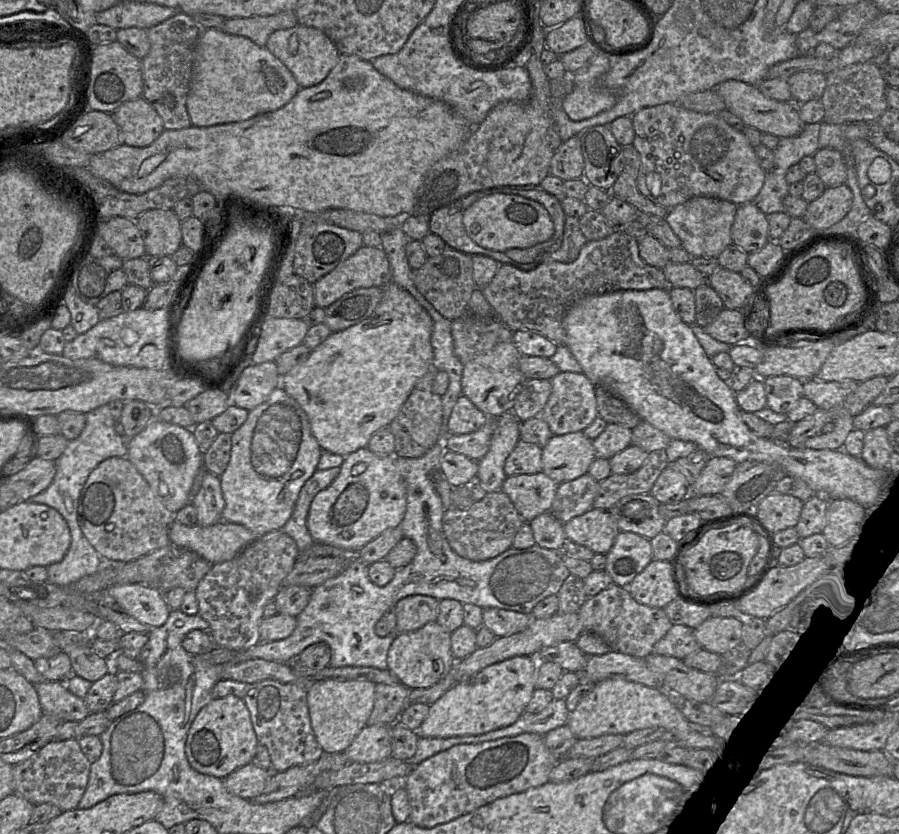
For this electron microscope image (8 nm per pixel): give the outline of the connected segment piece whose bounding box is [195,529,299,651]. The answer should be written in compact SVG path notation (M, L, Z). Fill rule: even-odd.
M282 529L270 531L247 545L235 558L213 564L195 589L199 610L198 614L209 622L209 633L218 647L232 651L242 651L260 642L259 628L263 620L264 606L273 600L282 581L293 568L299 557L296 542Z

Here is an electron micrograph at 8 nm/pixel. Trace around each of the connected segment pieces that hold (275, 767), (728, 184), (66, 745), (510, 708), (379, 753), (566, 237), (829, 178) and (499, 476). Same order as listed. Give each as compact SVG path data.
M266 679L250 684L242 699L249 710L258 743L269 752L272 772L316 761L325 753L311 727L307 688L303 684Z
M664 103L664 104L656 105L656 106L642 108L641 110L637 111L636 113L634 113L631 116L631 120L632 120L632 125L633 125L633 128L634 128L634 139L633 139L633 142L632 142L631 145L637 150L637 152L640 155L640 159L641 159L640 172L645 177L646 183L649 185L649 188L651 189L651 190L647 190L646 187L643 184L639 183L639 172L638 172L638 190L641 194L646 196L649 200L651 200L651 201L653 201L653 202L655 202L659 205L662 205L666 208L673 208L674 206L676 206L680 203L683 203L686 200L692 198L694 196L706 196L706 197L714 197L714 198L720 198L720 199L723 199L723 200L728 200L728 201L734 202L735 204L739 205L739 204L743 204L743 203L746 203L746 202L753 202L754 198L757 196L760 189L762 188L764 180L765 180L766 172L762 169L762 167L760 166L760 164L758 162L757 156L756 156L755 151L754 151L754 147L749 143L746 136L741 131L739 131L739 130L735 129L734 127L732 127L731 125L729 125L717 113L713 113L713 112L702 113L702 112L697 112L697 111L694 111L694 110L689 110L689 109L683 108L683 107L681 107L681 106L679 106L675 103Z
M53 740L23 762L13 765L15 794L34 806L52 803L62 812L77 808L85 792L91 766L91 761L82 752L78 740Z
M515 656L494 663L456 683L430 705L429 713L417 730L417 735L426 738L480 735L512 725L525 712L537 688L538 664L535 657Z
M391 725L366 726L344 754L351 762L375 763L391 757Z
M572 216L565 217L564 233L558 250L548 252L539 257L539 261L557 261L571 263L579 255L581 248L587 243L587 239L579 228L579 221Z
M819 148L813 158L816 164L815 173L821 178L826 187L844 184L847 167L843 154L833 148Z
M510 410L498 416L497 427L493 433L489 450L478 462L476 480L487 493L502 490L503 482L507 477L504 472L505 461L520 439L520 421L514 413Z

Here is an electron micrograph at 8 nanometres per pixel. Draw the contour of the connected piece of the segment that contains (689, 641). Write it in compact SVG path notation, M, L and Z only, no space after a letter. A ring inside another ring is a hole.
M673 624L667 633L656 642L653 653L683 659L699 649L703 648L700 647L694 637L693 628Z

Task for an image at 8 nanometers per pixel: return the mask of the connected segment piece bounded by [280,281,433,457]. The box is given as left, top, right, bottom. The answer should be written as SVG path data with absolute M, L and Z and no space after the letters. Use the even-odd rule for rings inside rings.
M393 281L382 288L382 299L369 318L347 329L333 332L312 350L306 361L280 377L280 387L305 411L312 435L322 450L343 457L367 447L374 433L383 427L389 427L416 383L433 364L433 321L429 313L408 291Z

